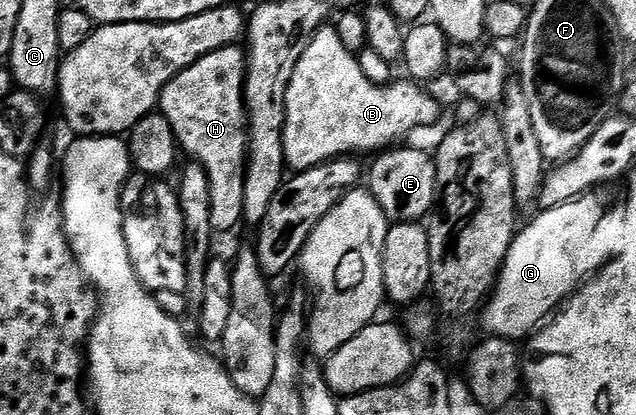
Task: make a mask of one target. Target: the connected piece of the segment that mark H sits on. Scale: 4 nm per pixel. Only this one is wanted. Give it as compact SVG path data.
M239 44L227 45L218 51L210 51L210 55L202 55L190 67L186 67L186 71L182 71L178 75L174 75L174 79L170 79L170 83L166 83L166 87L160 96L159 112L164 115L173 128L173 135L176 137L176 144L181 150L184 149L189 153L191 160L195 164L203 165L208 182L210 183L210 223L213 230L217 234L228 233L231 229L236 229L242 225L244 221L244 164L248 158L248 109L244 105L244 78L248 71L248 63L246 53Z

